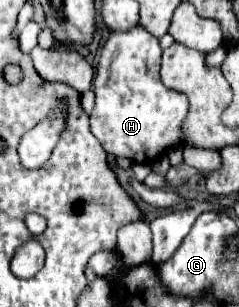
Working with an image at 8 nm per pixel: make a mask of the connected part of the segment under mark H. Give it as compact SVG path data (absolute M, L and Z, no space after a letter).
M142 25L130 31L112 31L106 39L94 77L96 103L90 113L90 127L102 147L132 163L152 163L166 147L182 141L182 121L188 113L188 99L184 93L172 91L160 81L158 39Z

